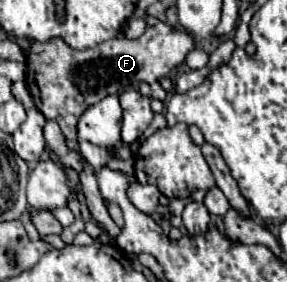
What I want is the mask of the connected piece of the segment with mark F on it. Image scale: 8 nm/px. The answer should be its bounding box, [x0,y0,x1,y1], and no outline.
[27,17,195,149]

